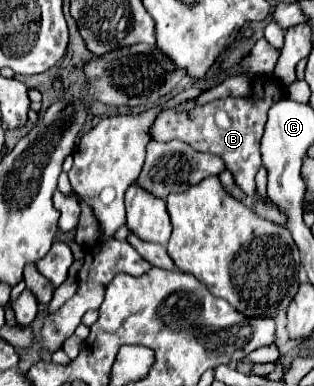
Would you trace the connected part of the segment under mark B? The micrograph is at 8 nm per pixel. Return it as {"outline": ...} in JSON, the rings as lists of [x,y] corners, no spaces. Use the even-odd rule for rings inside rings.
{"outline":[[[263,76],[263,78],[253,78],[253,92],[255,94],[251,98],[223,98],[203,106],[179,104],[173,110],[163,110],[157,114],[149,134],[159,142],[169,142],[177,138],[189,144],[191,148],[195,148],[197,152],[215,154],[221,160],[225,160],[225,168],[233,174],[235,184],[247,194],[251,202],[251,210],[259,218],[267,218],[271,222],[287,226],[287,218],[283,216],[283,212],[279,212],[279,208],[275,208],[271,200],[263,200],[255,190],[255,174],[261,168],[259,144],[267,120],[267,110],[275,100],[285,96],[285,88],[279,84],[275,76]]]}

